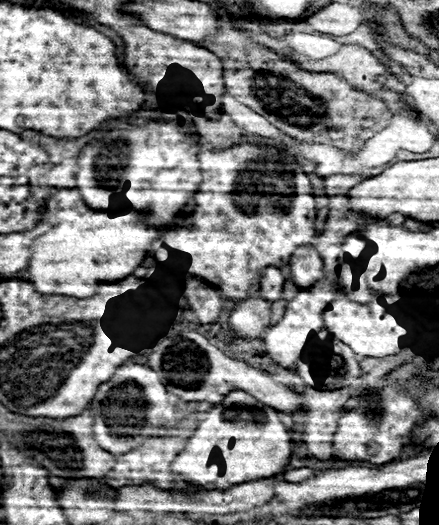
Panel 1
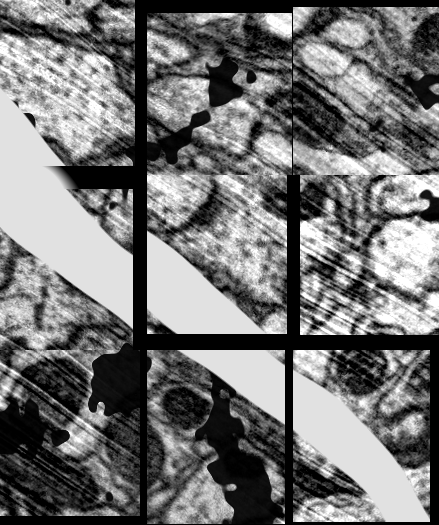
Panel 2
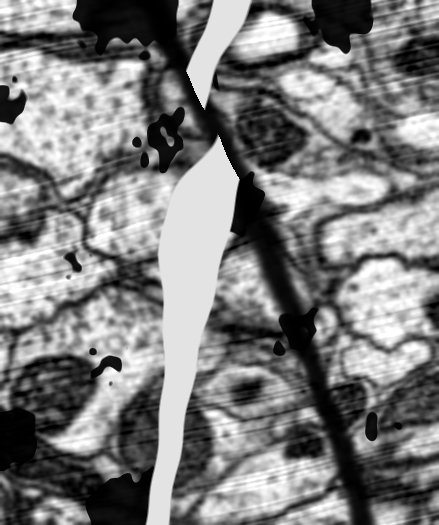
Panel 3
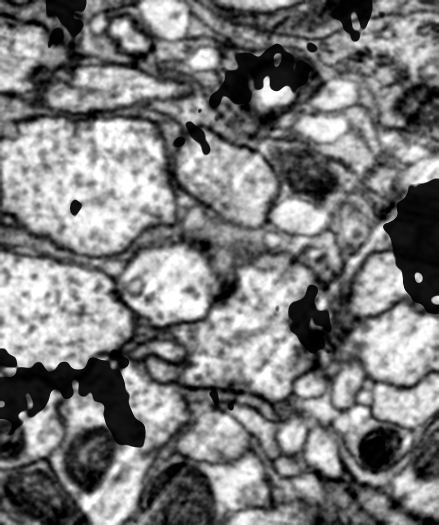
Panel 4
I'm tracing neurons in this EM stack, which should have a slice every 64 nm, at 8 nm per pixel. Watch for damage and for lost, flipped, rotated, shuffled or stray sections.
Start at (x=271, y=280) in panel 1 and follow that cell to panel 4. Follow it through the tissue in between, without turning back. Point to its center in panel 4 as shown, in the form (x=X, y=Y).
(x=314, y=385)

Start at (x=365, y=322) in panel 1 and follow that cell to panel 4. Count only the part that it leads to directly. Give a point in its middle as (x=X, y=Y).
(x=410, y=410)

